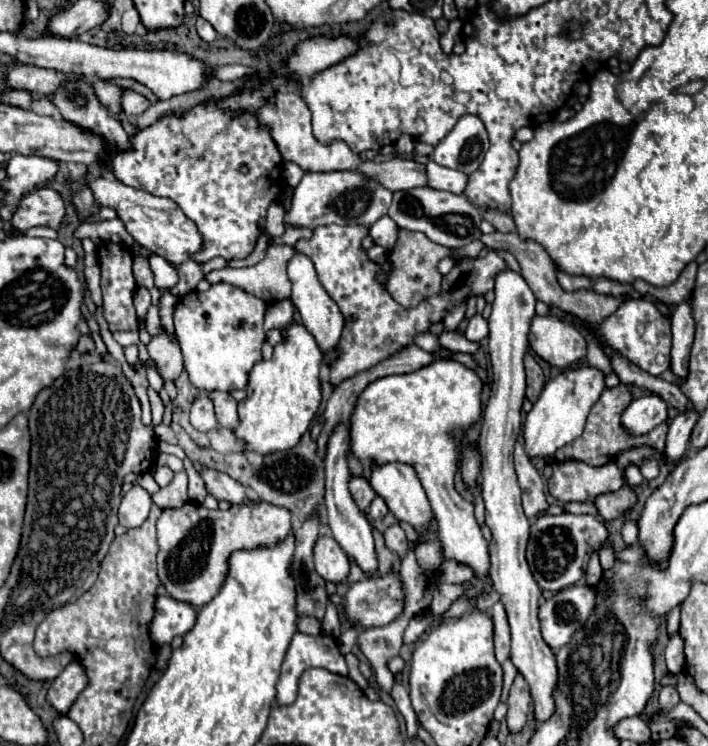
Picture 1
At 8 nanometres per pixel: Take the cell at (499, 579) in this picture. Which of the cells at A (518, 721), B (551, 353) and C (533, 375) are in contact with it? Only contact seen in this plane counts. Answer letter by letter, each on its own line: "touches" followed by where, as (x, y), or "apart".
A: touches (528, 688)
B: touches (529, 332)
C: touches (524, 373)

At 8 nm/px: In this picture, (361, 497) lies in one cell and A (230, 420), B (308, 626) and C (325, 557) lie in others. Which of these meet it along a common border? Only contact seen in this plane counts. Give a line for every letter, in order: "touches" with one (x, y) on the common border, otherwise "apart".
A: apart
B: apart
C: apart

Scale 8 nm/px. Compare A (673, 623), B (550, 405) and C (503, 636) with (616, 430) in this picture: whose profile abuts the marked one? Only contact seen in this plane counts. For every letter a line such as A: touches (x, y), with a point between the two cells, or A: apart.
A: apart
B: touches (583, 428)
C: apart

